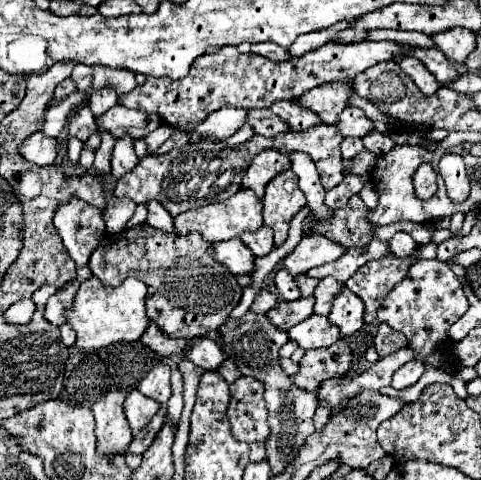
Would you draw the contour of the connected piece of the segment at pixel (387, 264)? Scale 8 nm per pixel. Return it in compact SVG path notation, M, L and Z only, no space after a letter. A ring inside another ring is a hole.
M414 249L408 257L396 257L390 253L386 259L368 261L346 281L346 287L364 301L364 323L372 323L376 319L382 299L406 277L408 267L416 261L418 249Z

